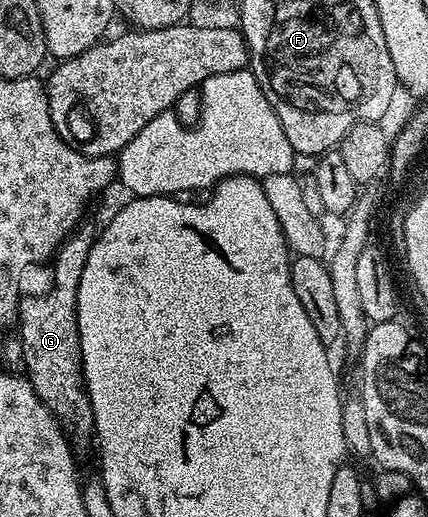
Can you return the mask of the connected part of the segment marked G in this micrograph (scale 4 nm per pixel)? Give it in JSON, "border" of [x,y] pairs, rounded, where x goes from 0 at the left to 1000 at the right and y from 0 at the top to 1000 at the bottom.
{"border":[[[201,433],[180,443],[145,468],[119,501],[124,515],[124,547],[107,569],[86,569],[79,576],[51,574],[40,594],[44,632],[49,631],[49,692],[58,698],[68,741],[82,750],[91,774],[117,793],[143,820],[145,832],[164,849],[220,845],[217,791],[206,758],[199,756],[199,727],[189,720],[189,667],[180,640],[180,559],[185,534],[194,534],[194,511],[203,511],[203,487],[213,487],[222,445]]]}

